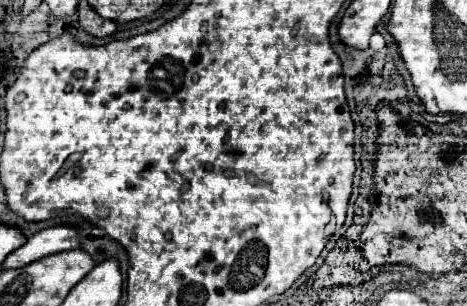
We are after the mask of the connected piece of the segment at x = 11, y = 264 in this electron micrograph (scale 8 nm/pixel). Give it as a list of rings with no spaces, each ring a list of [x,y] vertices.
[[[51,226],[37,234],[33,234],[21,248],[13,250],[7,260],[3,262],[3,268],[21,268],[27,266],[39,258],[45,258],[49,254],[57,254],[63,250],[73,250],[81,246],[79,228],[75,226]]]

